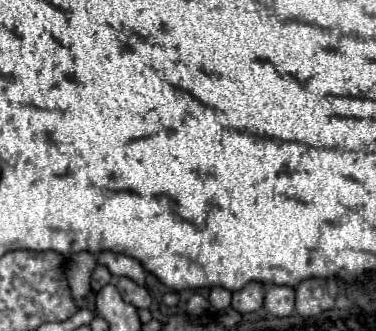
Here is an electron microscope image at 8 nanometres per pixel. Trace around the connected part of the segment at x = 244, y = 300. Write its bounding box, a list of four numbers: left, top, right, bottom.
[233,282,265,314]

